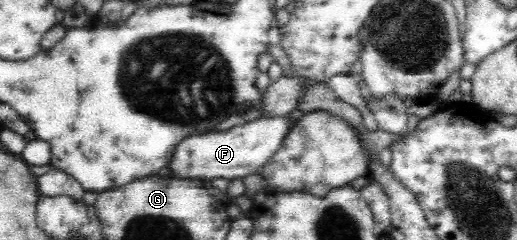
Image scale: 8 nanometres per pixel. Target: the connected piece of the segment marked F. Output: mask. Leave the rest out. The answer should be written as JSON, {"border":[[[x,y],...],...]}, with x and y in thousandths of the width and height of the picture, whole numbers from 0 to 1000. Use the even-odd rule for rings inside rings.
{"border":[[[559,479],[503,483],[435,546],[410,542],[406,554],[371,567],[340,608],[333,671],[315,717],[337,717],[333,738],[350,746],[470,746],[474,733],[503,717],[544,617],[549,575],[571,513]]]}

